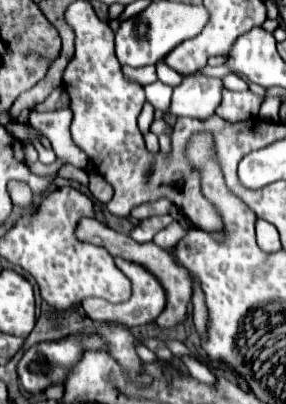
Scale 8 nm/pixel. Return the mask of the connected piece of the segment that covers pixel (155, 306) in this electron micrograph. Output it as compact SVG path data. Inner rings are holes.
M114 258L116 266L130 278L132 282L132 296L126 302L106 302L102 298L86 298L86 302L82 302L82 308L86 312L86 316L94 322L116 322L122 326L140 326L140 324L148 324L154 318L158 318L158 314L166 308L166 292L162 292L162 286L158 286L158 280L154 278L154 274L150 274L144 266L138 266L138 262L126 262L124 258Z

